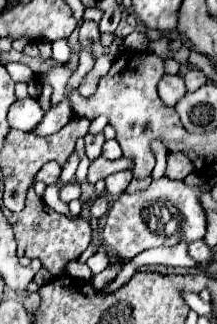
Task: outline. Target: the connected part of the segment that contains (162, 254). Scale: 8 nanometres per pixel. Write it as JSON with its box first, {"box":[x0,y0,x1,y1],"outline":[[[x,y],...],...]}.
{"box":[103,243,195,293],"outline":[[[179,243],[175,247],[163,247],[163,249],[149,249],[149,251],[143,251],[141,255],[137,255],[133,261],[125,263],[125,267],[119,271],[117,279],[107,285],[103,289],[103,293],[113,293],[117,291],[119,287],[125,285],[125,281],[139,269],[145,269],[145,267],[151,267],[151,265],[169,265],[169,267],[195,267],[193,259],[189,257],[187,253],[188,244]]]}

